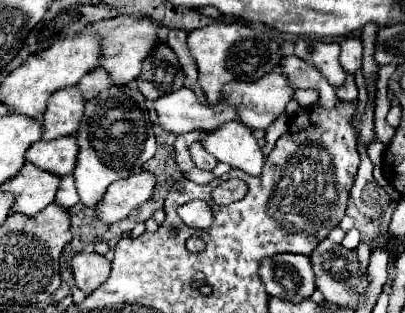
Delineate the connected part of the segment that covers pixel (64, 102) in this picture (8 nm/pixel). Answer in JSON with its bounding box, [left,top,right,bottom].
[42,86,84,140]

